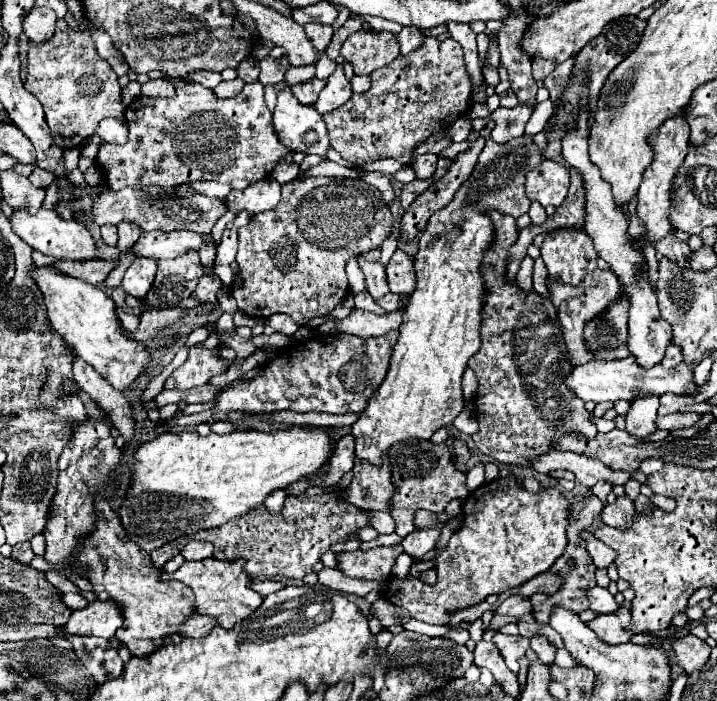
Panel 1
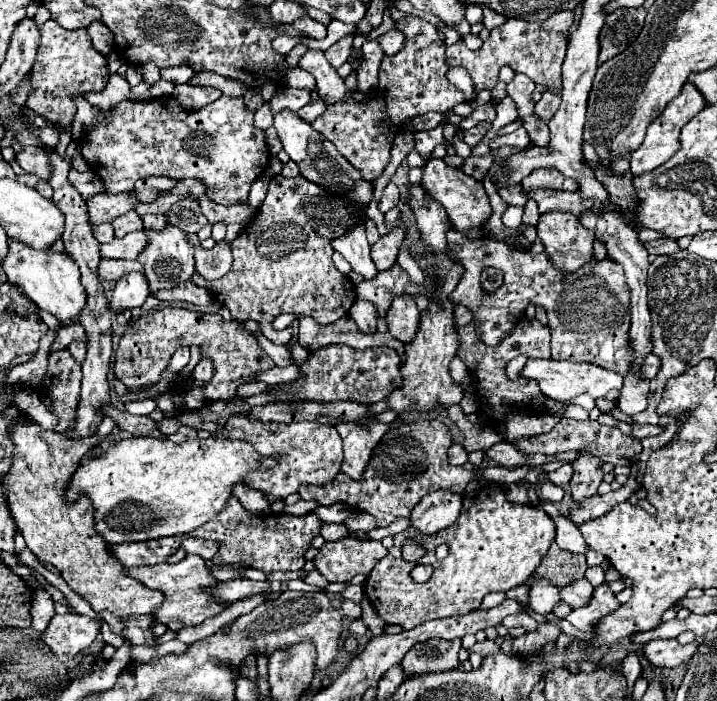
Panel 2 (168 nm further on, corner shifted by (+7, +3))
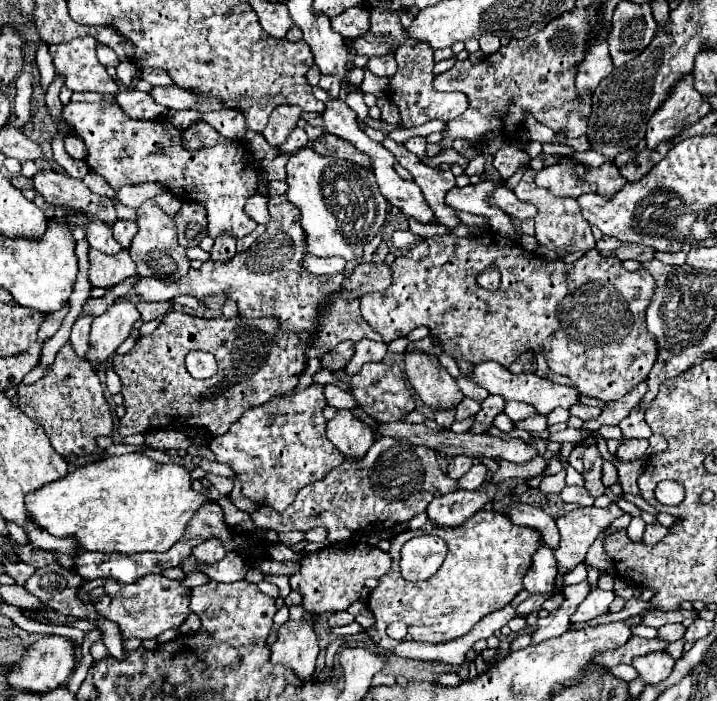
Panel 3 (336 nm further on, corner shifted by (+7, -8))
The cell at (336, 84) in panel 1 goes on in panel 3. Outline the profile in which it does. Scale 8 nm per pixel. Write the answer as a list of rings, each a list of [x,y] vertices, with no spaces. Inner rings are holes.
[[[295,128],[289,138],[279,146],[281,152],[295,152],[295,150],[301,150],[303,146],[307,144],[307,134],[303,128]]]

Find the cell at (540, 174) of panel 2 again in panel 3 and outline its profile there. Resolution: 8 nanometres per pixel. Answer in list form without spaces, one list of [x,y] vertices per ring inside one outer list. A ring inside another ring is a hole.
[[[567,164],[545,166],[535,176],[535,184],[551,190],[555,196],[581,196],[585,192],[595,192],[595,184],[583,184],[579,176],[575,176],[575,168],[567,168]]]

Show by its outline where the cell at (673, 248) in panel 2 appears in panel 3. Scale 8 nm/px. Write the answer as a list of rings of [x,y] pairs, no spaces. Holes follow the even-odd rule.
[[[625,244],[621,248],[617,248],[613,254],[619,260],[637,260],[637,262],[649,262],[653,260],[653,248],[647,248],[643,244]]]

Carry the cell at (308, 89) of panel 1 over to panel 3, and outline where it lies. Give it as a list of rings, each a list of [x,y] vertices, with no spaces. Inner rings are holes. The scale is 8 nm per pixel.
[[[287,104],[277,106],[271,112],[269,122],[267,122],[267,126],[261,134],[271,146],[279,146],[287,140],[291,130],[297,126],[299,118],[301,118],[301,108],[299,106],[287,106]]]

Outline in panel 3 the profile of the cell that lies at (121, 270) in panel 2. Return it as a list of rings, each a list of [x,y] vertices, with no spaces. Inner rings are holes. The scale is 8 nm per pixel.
[[[287,196],[269,198],[269,214],[271,220],[267,230],[255,240],[255,246],[237,254],[231,262],[203,262],[199,270],[189,270],[183,280],[157,280],[157,278],[141,278],[135,284],[135,294],[143,302],[159,302],[171,300],[179,294],[191,294],[195,298],[225,294],[227,298],[237,300],[239,314],[247,318],[261,316],[277,316],[285,330],[313,330],[313,346],[321,346],[333,350],[343,340],[359,342],[363,338],[371,338],[381,342],[373,328],[363,320],[359,312],[359,300],[331,300],[335,292],[339,292],[345,274],[333,276],[315,276],[299,266],[305,256],[305,232],[301,232],[299,210],[287,202]]]

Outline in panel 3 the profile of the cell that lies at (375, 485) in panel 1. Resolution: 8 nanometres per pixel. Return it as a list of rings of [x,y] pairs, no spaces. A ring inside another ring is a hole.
[[[337,410],[335,418],[331,418],[331,420],[327,422],[327,438],[329,438],[347,458],[349,458],[349,456],[359,458],[359,456],[367,454],[367,450],[371,448],[371,444],[373,444],[373,430],[371,430],[365,422],[361,422],[351,410]]]

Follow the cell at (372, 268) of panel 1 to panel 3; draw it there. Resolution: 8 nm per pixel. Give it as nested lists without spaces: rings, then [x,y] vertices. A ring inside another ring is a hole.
[[[311,148],[293,152],[287,164],[287,200],[301,210],[301,226],[307,236],[307,254],[341,256],[357,260],[363,256],[363,246],[381,230],[387,216],[387,200],[377,190],[375,176],[369,168],[315,156]]]

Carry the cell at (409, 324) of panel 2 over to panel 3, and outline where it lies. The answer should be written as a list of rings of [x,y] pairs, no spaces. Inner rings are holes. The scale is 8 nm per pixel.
[[[407,352],[405,374],[423,404],[431,410],[453,410],[465,398],[457,380],[439,364],[437,356]]]

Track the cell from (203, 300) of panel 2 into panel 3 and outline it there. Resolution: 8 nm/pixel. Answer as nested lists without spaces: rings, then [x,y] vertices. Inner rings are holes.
[[[139,302],[137,310],[141,314],[141,320],[149,322],[149,320],[157,320],[161,314],[169,312],[169,302]]]

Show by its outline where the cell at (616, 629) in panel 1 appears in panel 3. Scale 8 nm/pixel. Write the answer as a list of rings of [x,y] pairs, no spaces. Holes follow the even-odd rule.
[[[593,588],[589,592],[589,596],[577,606],[575,614],[571,616],[571,622],[589,622],[601,614],[607,614],[609,604],[613,602],[615,594],[613,592],[605,592],[601,588]]]

